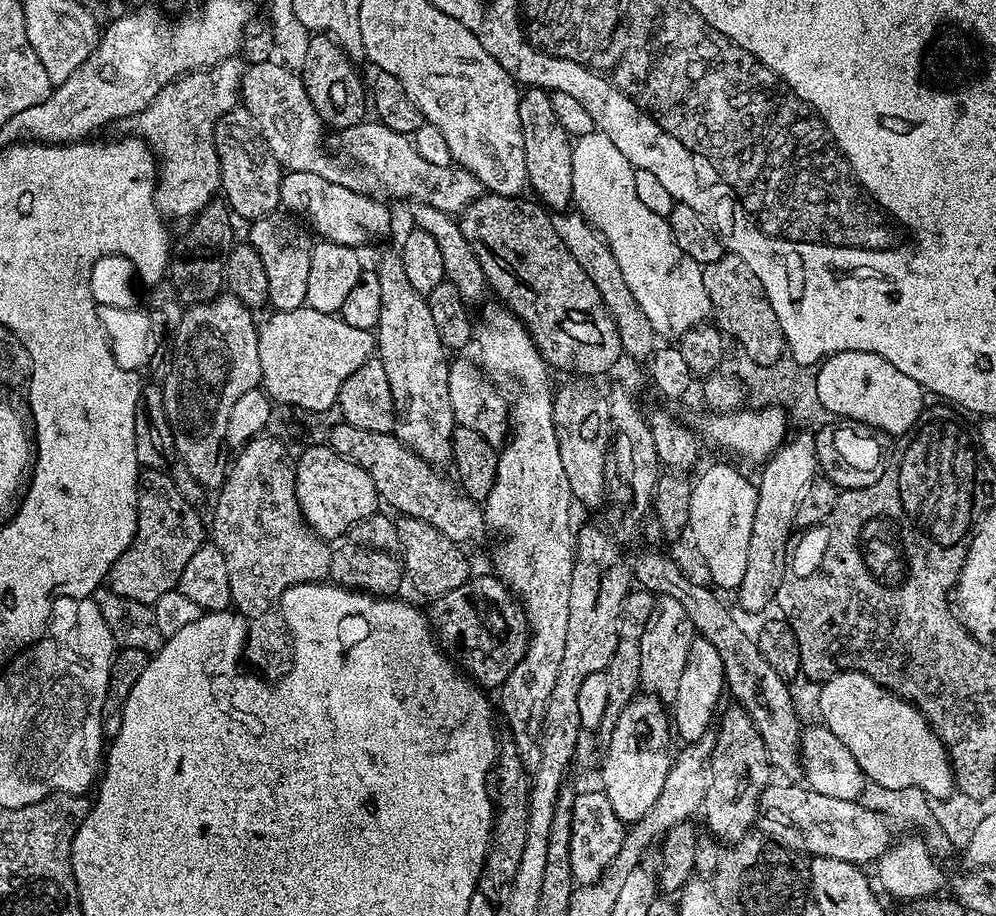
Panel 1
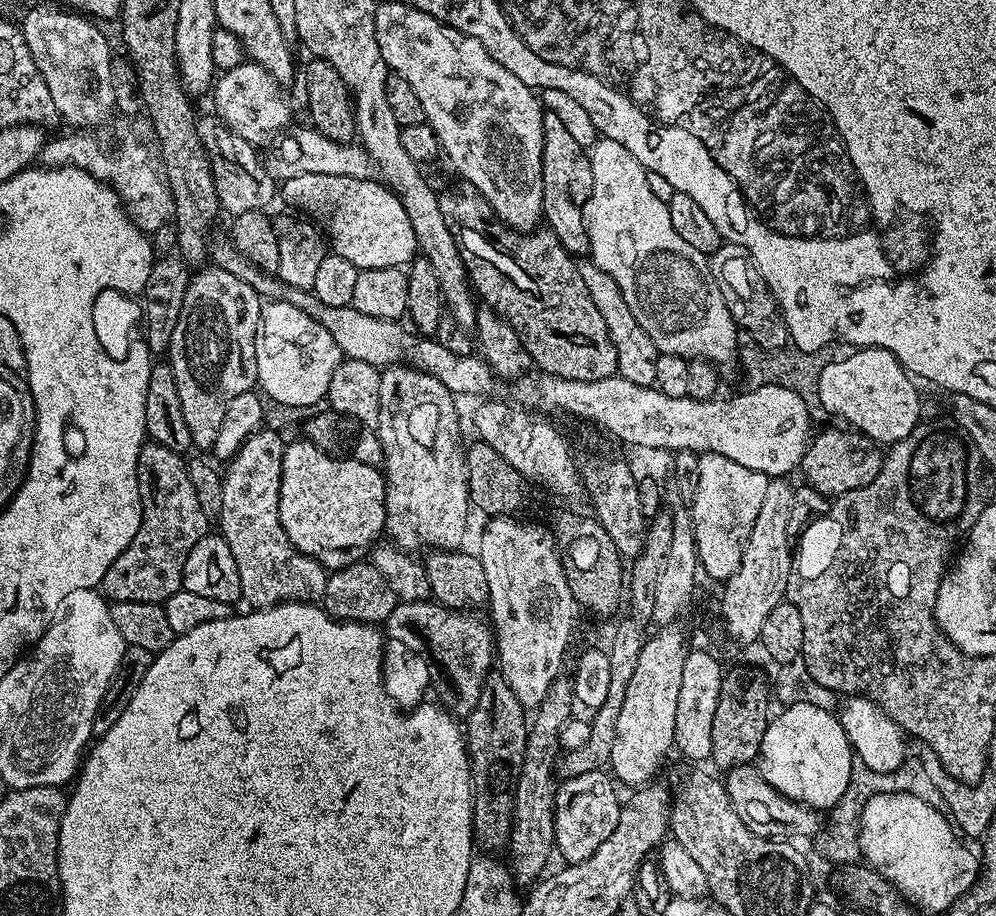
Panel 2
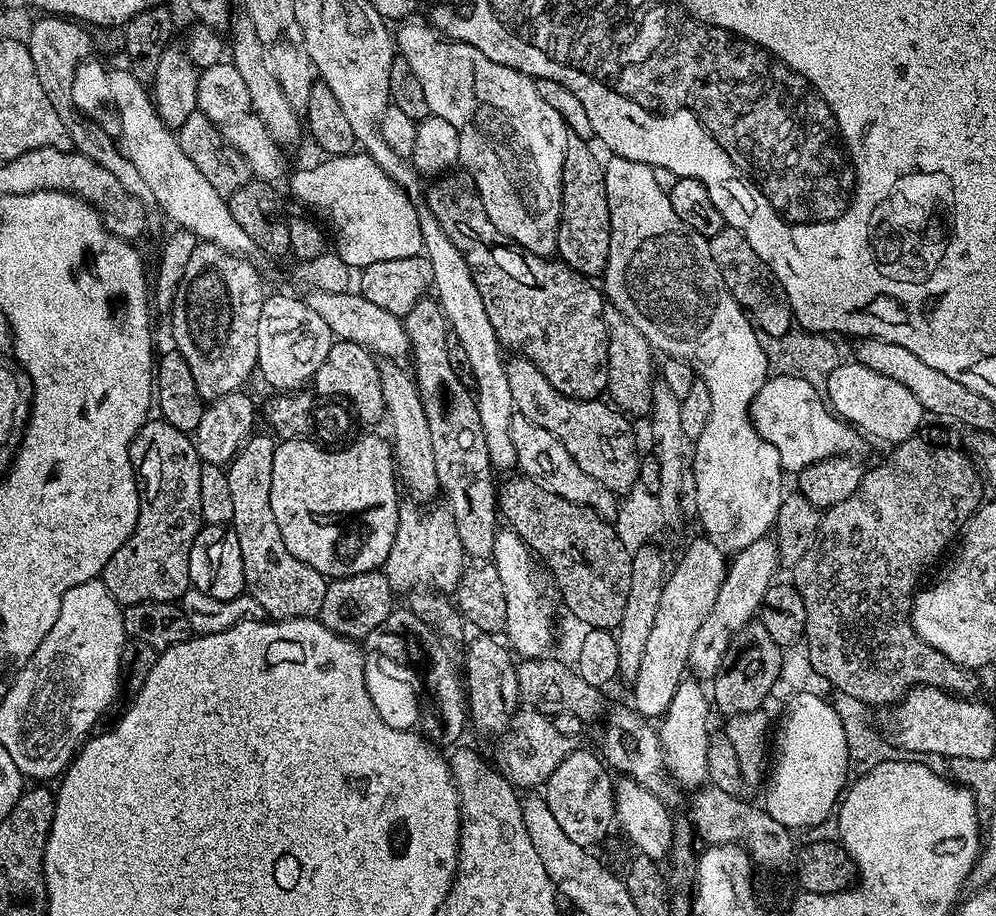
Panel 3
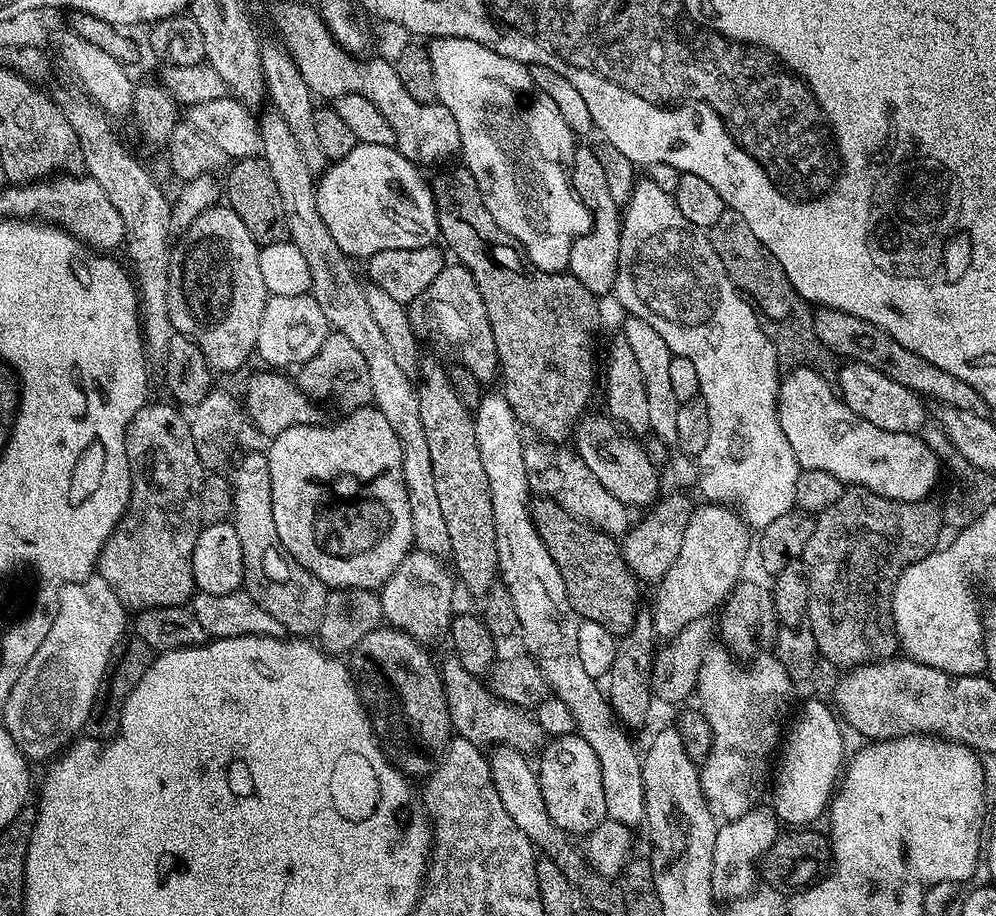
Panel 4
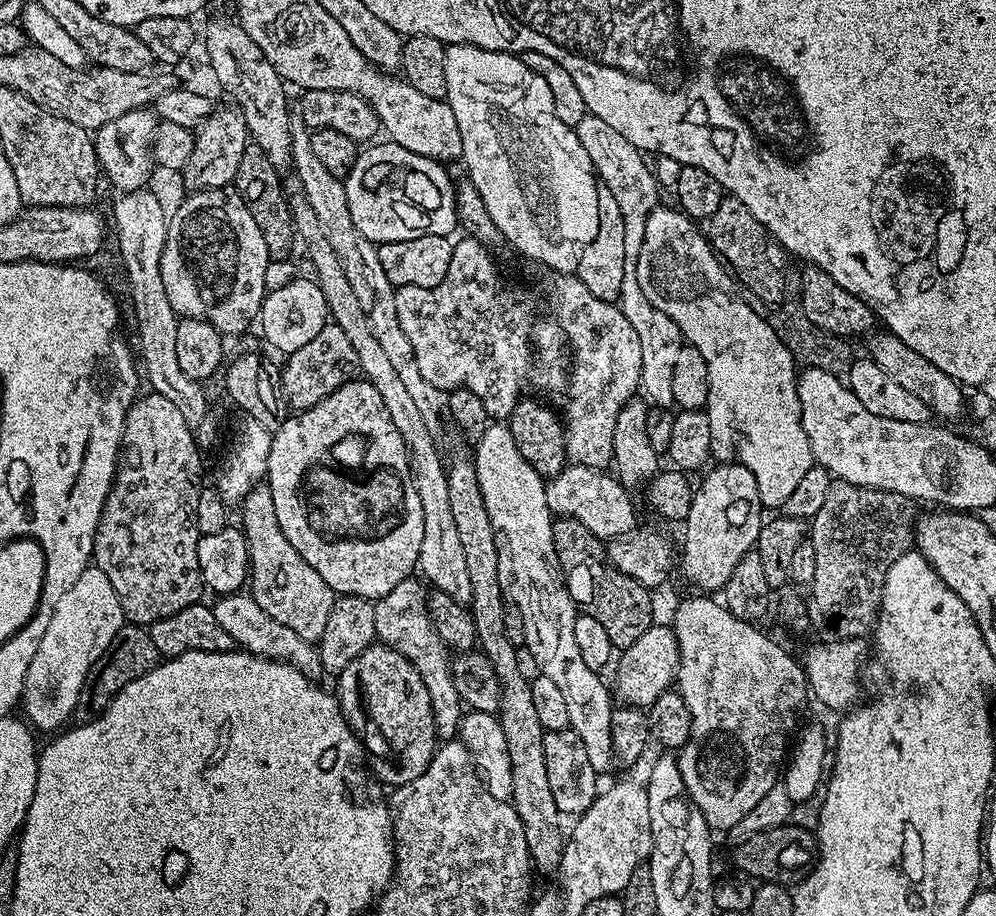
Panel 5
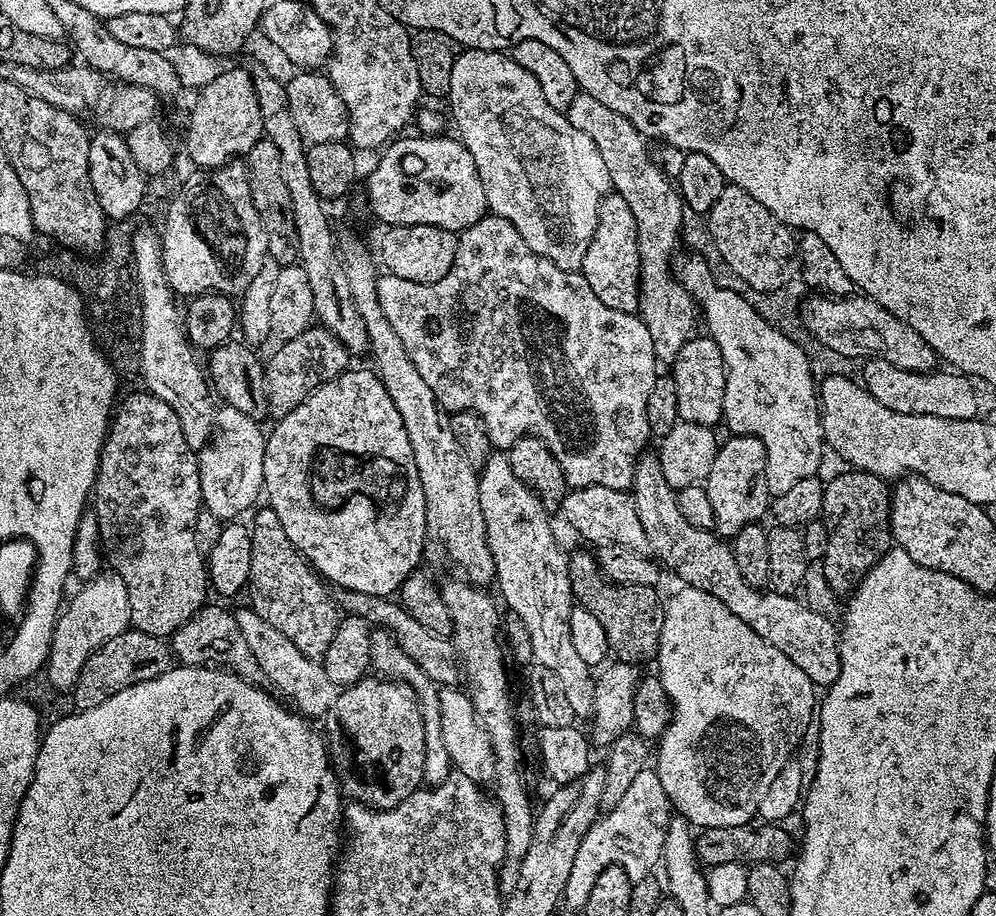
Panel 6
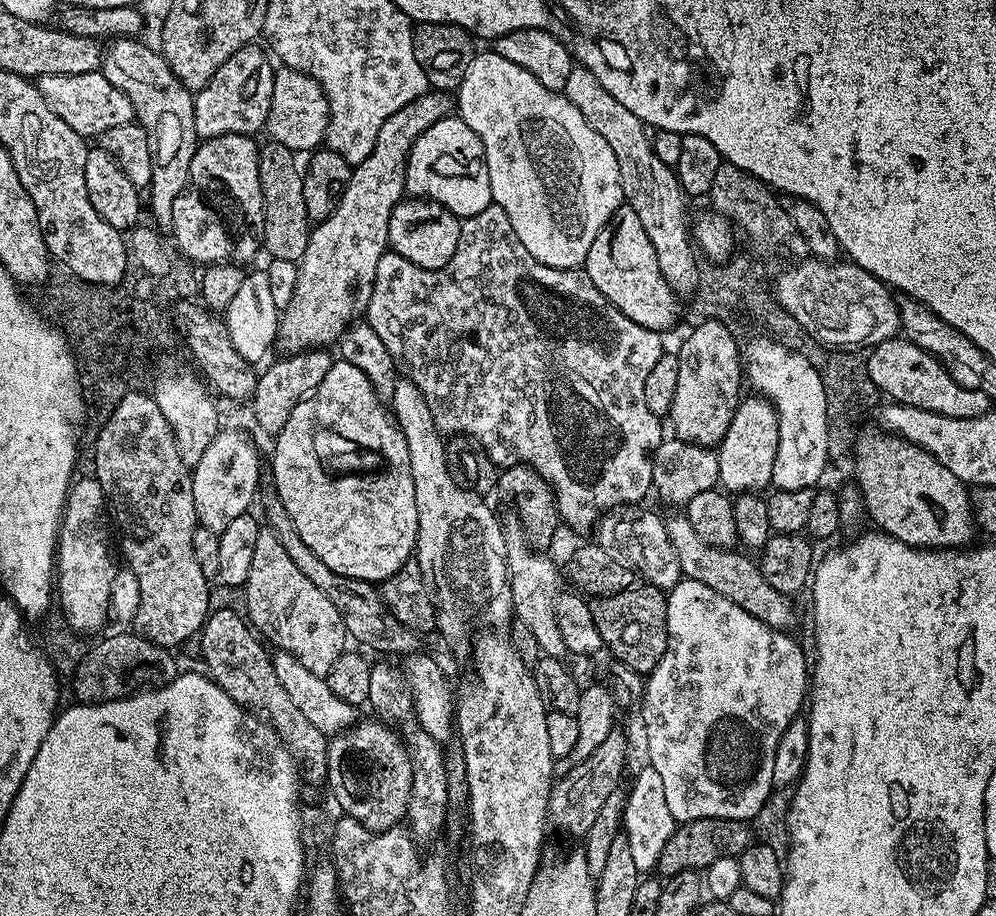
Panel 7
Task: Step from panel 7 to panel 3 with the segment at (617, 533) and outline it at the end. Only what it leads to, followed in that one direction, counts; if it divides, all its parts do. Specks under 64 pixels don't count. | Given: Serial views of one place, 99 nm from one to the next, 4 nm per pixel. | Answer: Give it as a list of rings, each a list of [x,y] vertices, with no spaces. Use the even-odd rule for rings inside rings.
[[[519,414],[512,417],[512,438],[516,451],[516,462],[519,471],[529,476],[542,490],[550,490],[550,494],[558,494],[558,498],[566,498],[566,502],[574,502],[594,510],[604,520],[612,522],[616,519],[618,496],[611,492],[602,482],[590,478],[586,470],[582,470],[566,454],[566,446],[550,430],[546,430],[540,424],[530,422],[526,417]]]

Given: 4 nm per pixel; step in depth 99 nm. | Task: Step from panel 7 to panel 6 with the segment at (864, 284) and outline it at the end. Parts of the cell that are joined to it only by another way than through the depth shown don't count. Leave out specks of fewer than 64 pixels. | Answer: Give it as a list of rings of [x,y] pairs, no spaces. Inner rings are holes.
[[[871,296],[859,300],[837,301],[813,300],[805,309],[808,324],[823,337],[824,341],[841,352],[873,351],[878,360],[885,360],[902,370],[930,372],[937,367],[938,357],[932,347],[924,341],[922,334],[906,322],[902,322],[890,310],[883,308]]]

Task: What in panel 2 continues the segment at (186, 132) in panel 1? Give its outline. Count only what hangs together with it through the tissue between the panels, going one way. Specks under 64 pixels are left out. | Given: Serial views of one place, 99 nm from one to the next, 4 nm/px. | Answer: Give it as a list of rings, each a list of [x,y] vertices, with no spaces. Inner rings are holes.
[[[128,124],[117,130],[113,144],[103,144],[94,135],[88,130],[68,130],[65,136],[47,139],[39,154],[39,163],[50,168],[86,170],[95,180],[114,189],[128,217],[146,234],[158,231],[167,220],[169,223],[174,216],[172,189],[158,167],[153,145],[148,145],[143,134]]]

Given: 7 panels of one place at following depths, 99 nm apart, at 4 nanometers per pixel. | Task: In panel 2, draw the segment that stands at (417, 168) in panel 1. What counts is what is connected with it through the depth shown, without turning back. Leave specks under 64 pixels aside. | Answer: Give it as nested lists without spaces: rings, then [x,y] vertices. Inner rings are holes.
[[[311,126],[295,128],[293,127],[287,134],[281,135],[275,141],[276,149],[266,156],[266,167],[273,180],[283,182],[290,178],[298,178],[298,174],[334,174],[359,180],[367,180],[373,175],[372,160],[366,149],[359,143],[334,142]]]

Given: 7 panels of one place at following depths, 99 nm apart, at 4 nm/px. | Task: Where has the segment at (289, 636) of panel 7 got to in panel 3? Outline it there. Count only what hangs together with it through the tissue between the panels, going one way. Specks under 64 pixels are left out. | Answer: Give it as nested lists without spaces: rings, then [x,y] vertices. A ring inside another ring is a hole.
[[[253,434],[240,446],[240,451],[227,465],[226,471],[234,500],[233,518],[230,527],[238,534],[238,546],[242,546],[242,570],[244,571],[244,587],[247,595],[262,606],[269,617],[276,620],[293,620],[294,618],[319,617],[322,601],[326,599],[328,580],[318,570],[306,566],[306,562],[298,562],[290,550],[286,550],[286,542],[282,542],[282,533],[278,531],[278,522],[274,522],[274,510],[270,510],[270,474],[274,474],[274,450],[277,441],[271,435]]]

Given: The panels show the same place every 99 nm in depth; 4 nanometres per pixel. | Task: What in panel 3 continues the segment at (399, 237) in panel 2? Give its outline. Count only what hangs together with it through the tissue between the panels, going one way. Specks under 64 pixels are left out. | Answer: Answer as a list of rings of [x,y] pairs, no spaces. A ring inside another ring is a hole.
[[[349,154],[330,156],[321,159],[321,164],[313,168],[300,168],[292,176],[292,192],[308,208],[316,212],[325,212],[332,223],[330,236],[336,239],[334,252],[342,262],[352,270],[370,266],[370,262],[386,262],[390,258],[410,258],[419,256],[424,251],[422,230],[418,226],[418,208],[412,205],[413,197],[399,188],[367,154]]]

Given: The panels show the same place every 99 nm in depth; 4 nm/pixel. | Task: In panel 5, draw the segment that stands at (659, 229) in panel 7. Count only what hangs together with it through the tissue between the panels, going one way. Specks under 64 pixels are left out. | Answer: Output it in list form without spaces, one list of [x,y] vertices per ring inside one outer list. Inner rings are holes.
[[[591,114],[584,116],[575,130],[578,134],[578,142],[582,142],[582,150],[590,154],[590,162],[599,183],[604,184],[606,190],[610,190],[610,194],[614,194],[618,202],[618,210],[622,210],[622,223],[626,229],[626,258],[629,262],[635,262],[642,250],[646,222],[653,210],[661,203],[662,189],[657,184],[653,165],[646,159],[645,153],[630,142],[626,142],[626,138],[622,138],[622,134],[614,130],[614,126],[602,122],[602,118]],[[629,266],[624,271],[618,307],[626,314],[630,326],[634,326],[634,334],[638,334],[638,343],[642,346],[639,391],[643,399],[653,409],[671,409],[674,405],[674,362],[680,351],[686,347],[683,334],[666,313],[655,308],[646,298],[646,294],[642,294],[642,286],[638,286],[635,267]]]

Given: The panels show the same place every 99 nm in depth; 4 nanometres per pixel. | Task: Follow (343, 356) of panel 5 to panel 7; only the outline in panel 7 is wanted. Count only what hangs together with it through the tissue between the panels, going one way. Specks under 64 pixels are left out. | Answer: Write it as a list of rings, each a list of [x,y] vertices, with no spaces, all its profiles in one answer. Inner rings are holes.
[[[310,348],[306,352],[293,352],[291,354],[281,355],[281,360],[276,360],[269,366],[265,372],[261,371],[256,378],[256,389],[250,398],[252,412],[256,415],[256,424],[264,432],[275,434],[286,426],[294,406],[298,402],[305,400],[316,391],[317,386],[326,378],[330,366],[334,362],[334,356],[331,351],[324,348]]]

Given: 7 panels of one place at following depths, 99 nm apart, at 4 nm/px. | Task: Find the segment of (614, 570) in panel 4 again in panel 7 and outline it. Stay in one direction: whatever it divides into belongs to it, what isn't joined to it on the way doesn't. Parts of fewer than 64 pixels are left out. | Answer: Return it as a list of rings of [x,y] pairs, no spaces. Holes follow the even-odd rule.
[[[645,583],[644,588],[640,587],[633,586],[609,596],[597,596],[591,601],[591,606],[601,645],[605,649],[609,648],[619,663],[630,666],[638,673],[647,674],[656,669],[666,654],[668,597],[652,584]]]

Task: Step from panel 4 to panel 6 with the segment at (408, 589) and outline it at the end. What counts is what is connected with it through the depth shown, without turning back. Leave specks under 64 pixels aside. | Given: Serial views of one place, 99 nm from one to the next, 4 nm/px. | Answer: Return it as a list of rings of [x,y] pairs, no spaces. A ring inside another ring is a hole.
[[[377,627],[372,632],[372,637],[370,638],[370,662],[372,663],[371,671],[375,675],[385,680],[399,680],[401,684],[408,684],[410,690],[414,690],[416,701],[422,714],[422,726],[426,730],[424,784],[428,786],[439,784],[441,780],[445,780],[448,777],[449,772],[453,771],[452,759],[450,754],[446,754],[446,741],[442,738],[440,688],[426,674],[426,670],[422,670],[422,666],[418,666],[418,662],[414,662],[414,658],[410,658],[410,654],[406,654],[402,650],[402,646],[396,641],[396,637],[384,628]]]

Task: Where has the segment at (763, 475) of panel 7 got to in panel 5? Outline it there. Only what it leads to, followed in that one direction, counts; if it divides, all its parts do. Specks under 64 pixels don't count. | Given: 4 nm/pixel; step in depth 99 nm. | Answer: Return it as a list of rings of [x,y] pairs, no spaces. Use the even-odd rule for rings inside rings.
[[[720,462],[715,465],[717,468],[709,467],[703,473],[704,481],[695,485],[692,493],[692,505],[690,514],[682,522],[684,528],[684,553],[679,553],[678,568],[684,571],[684,576],[693,584],[693,589],[704,594],[712,594],[715,590],[723,589],[724,583],[734,574],[734,566],[742,560],[747,552],[753,551],[756,546],[756,539],[760,536],[762,519],[762,505],[758,494],[758,484],[754,482],[754,474],[746,470],[746,466],[735,462]]]

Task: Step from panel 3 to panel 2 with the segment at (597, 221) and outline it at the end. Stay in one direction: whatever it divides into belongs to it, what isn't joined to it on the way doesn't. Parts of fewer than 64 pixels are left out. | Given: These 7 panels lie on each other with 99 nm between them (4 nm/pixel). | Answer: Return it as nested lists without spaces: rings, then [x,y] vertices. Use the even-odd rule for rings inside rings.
[[[544,113],[544,145],[542,146],[542,198],[543,219],[547,227],[562,242],[566,251],[573,254],[587,253],[588,223],[584,220],[584,204],[592,189],[592,175],[588,152],[574,142],[574,137],[565,129],[564,123],[554,114]]]

